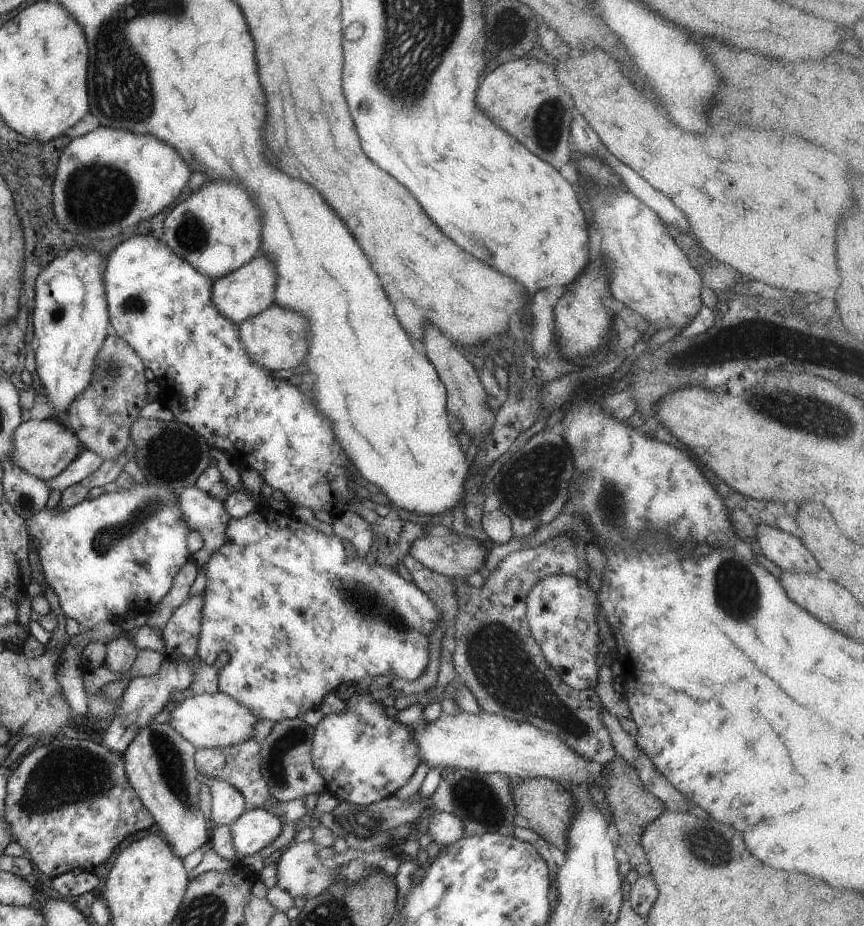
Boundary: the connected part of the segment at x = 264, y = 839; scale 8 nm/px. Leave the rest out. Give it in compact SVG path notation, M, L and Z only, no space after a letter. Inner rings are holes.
M248 809L231 825L232 845L239 859L258 853L282 831L283 823L266 809Z

